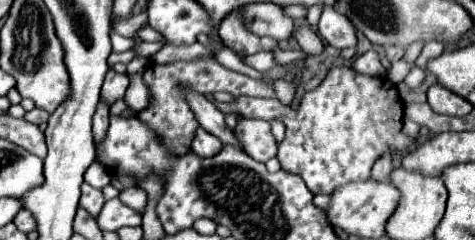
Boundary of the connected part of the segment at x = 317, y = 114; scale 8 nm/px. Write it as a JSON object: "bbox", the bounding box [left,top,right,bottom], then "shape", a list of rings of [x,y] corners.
{"bbox":[214,67,412,195],"shape":[[[350,67],[332,69],[318,89],[302,97],[298,109],[282,105],[278,99],[260,97],[236,97],[232,103],[214,103],[226,115],[240,113],[250,119],[282,121],[286,137],[278,145],[276,157],[282,163],[282,169],[300,175],[312,193],[330,195],[340,185],[366,181],[380,155],[386,151],[404,153],[412,145],[412,139],[402,133],[404,103],[396,85],[386,77],[362,75]]]}

